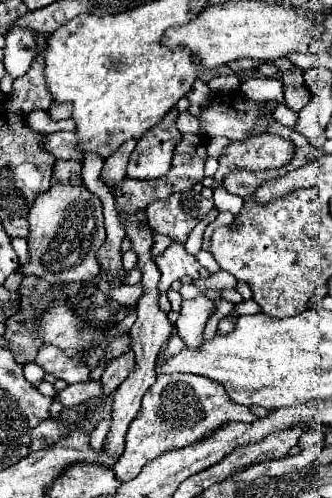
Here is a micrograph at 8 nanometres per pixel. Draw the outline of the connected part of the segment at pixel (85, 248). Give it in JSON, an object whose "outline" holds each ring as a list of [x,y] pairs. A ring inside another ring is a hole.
{"outline":[[[72,177],[68,183],[54,183],[48,191],[36,197],[28,213],[30,261],[18,269],[20,273],[36,275],[50,283],[82,283],[86,279],[94,279],[96,273],[100,273],[98,249],[104,245],[106,239],[102,201],[80,183],[82,177]]]}

